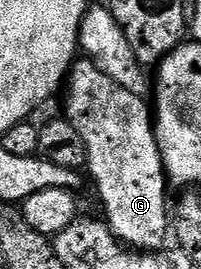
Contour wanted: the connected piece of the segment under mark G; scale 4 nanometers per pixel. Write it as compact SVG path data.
M86 59L76 60L68 73L63 97L62 116L77 129L87 148L86 172L91 172L95 189L103 200L102 216L112 233L123 245L138 251L158 251L164 248L163 240L169 237L169 201L167 172L163 170L163 160L159 154L159 144L155 138L155 122L148 102L142 97L125 91L121 83L113 83L105 71L101 71Z

